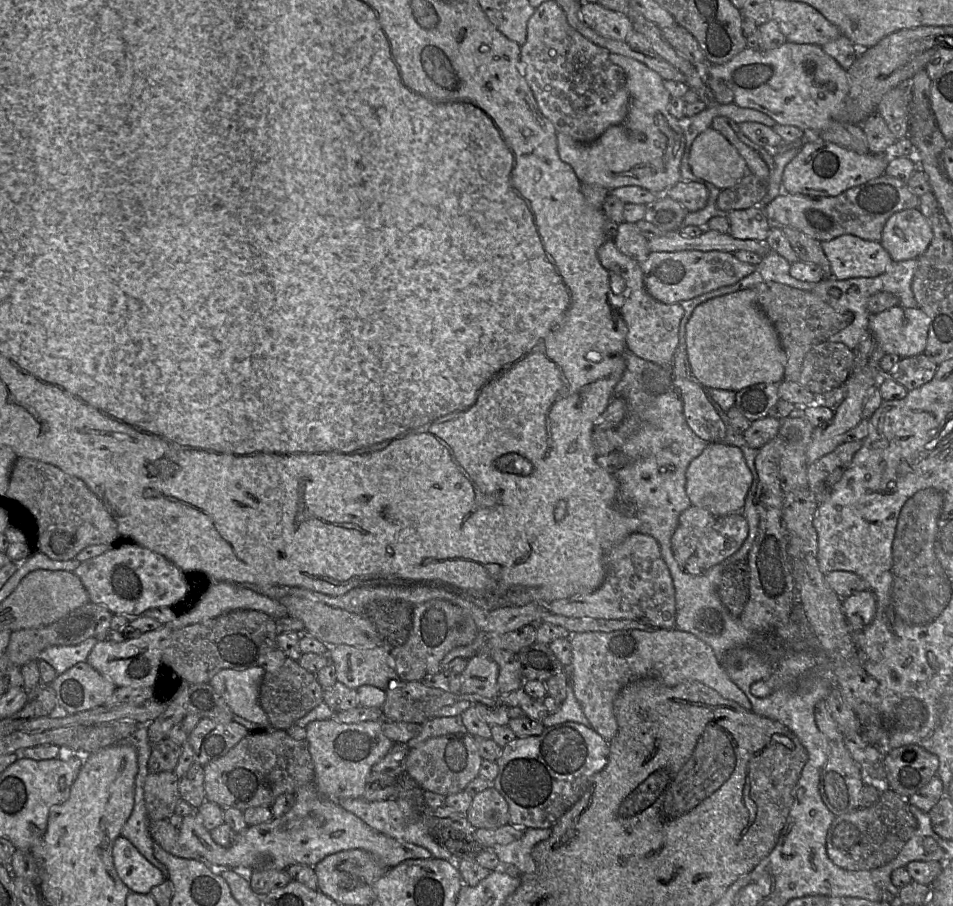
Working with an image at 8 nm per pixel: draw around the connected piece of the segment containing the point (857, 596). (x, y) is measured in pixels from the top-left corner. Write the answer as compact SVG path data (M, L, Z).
M870 590L854 592L842 600L846 621L853 632L860 631L873 620L876 598Z

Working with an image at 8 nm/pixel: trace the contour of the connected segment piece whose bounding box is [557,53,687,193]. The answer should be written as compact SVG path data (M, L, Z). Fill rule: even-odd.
M609 54L609 59L621 67L626 76L630 95L625 120L609 127L596 140L583 143L557 132L557 151L560 159L569 164L581 183L596 184L608 191L637 186L652 193L665 193L682 181L681 163L687 152L683 131L668 109L672 99L665 89L664 79L645 64L620 54Z

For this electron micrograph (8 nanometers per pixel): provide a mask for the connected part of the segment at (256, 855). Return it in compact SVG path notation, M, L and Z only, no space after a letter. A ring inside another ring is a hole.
M314 782L300 787L295 797L295 804L288 812L236 833L229 847L221 846L212 839L210 831L203 825L202 817L194 810L183 817L179 827L179 844L198 853L207 863L227 867L248 879L253 871L284 870L296 864L314 867L326 856L350 849L368 852L387 868L393 868L406 860L433 858L432 853L423 847L391 838L373 829L335 801L322 796Z

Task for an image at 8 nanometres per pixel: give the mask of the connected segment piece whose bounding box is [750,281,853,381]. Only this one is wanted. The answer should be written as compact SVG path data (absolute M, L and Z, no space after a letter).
M764 281L758 287L750 289L757 290L758 303L777 331L787 358L784 379L788 381L798 380L804 357L814 345L828 341L833 334L853 321L851 312L840 314L809 291L770 281Z

